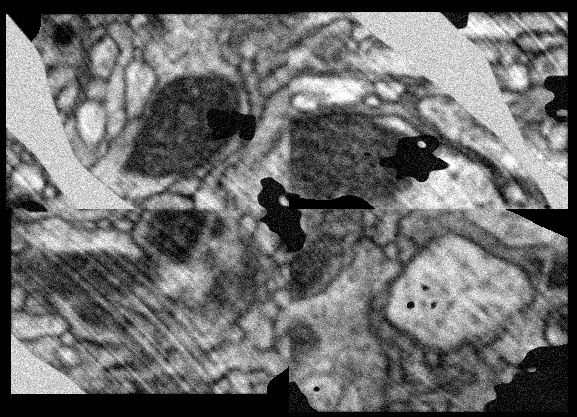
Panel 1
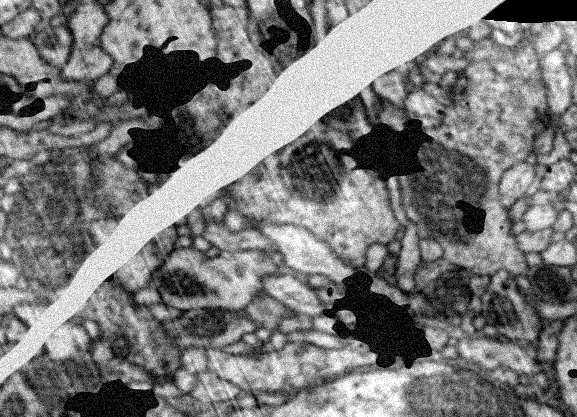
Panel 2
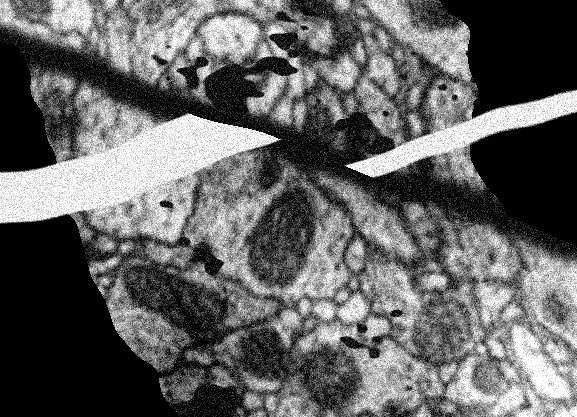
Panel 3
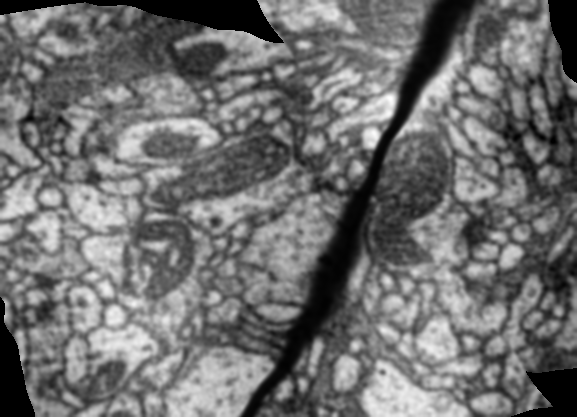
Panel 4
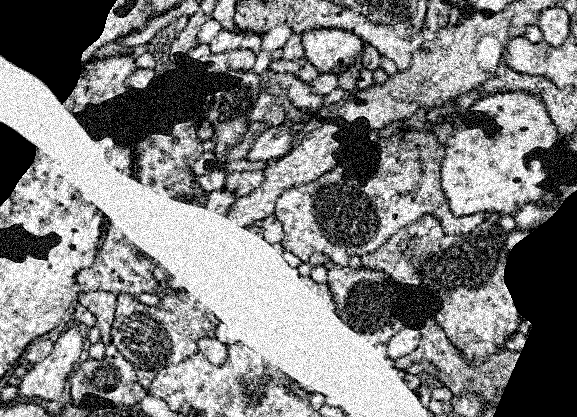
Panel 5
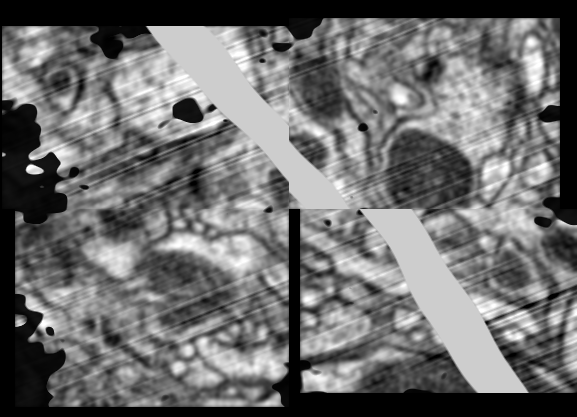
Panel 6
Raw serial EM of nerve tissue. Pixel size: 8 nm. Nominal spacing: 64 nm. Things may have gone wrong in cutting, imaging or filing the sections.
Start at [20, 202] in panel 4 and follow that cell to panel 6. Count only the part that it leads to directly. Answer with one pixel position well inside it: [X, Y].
[48, 320]

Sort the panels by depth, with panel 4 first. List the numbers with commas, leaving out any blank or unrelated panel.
4, 1, 6, 2, 3, 5

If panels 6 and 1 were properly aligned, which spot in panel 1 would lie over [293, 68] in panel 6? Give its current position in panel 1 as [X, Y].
[342, 254]

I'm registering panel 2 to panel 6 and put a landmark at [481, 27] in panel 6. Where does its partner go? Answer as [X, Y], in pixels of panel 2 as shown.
[508, 46]

